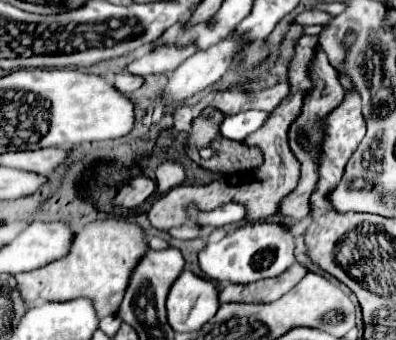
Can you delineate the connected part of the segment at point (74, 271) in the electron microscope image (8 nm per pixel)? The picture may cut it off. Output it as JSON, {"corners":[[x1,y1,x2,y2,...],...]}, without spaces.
{"corners":[[110,217,104,221,92,221,76,233,72,251,66,259,48,263,36,271,20,273,16,279,24,301,30,305,40,301,70,301,76,297,88,297,94,299,94,305,98,305,98,317,116,315,130,277,148,251,150,247,146,243,146,233,138,223]]}

